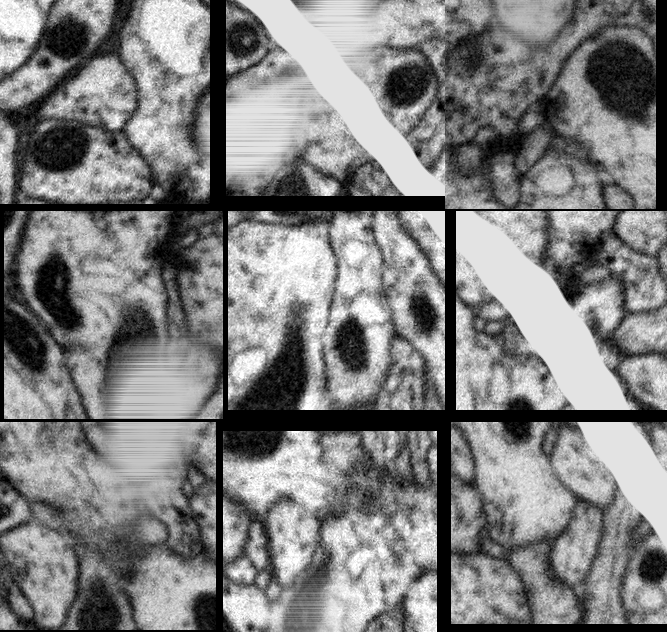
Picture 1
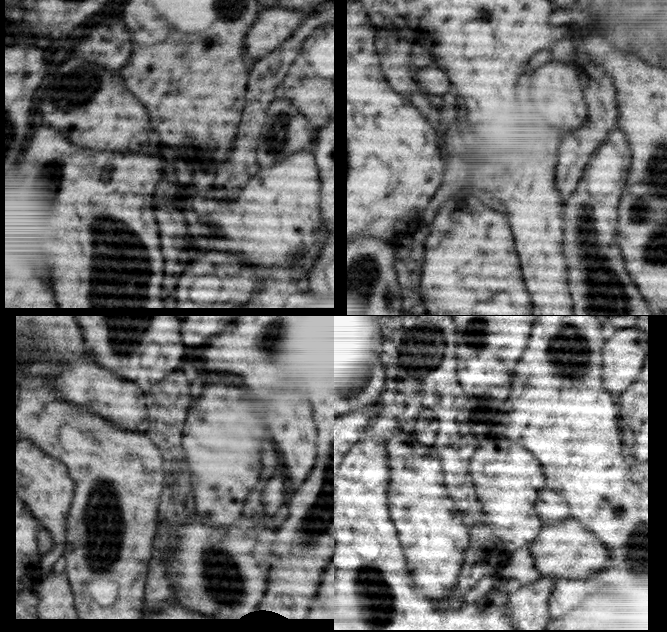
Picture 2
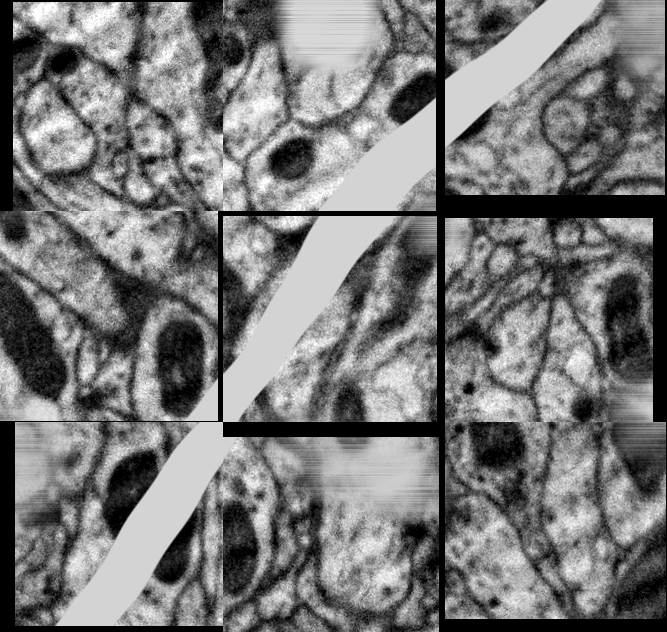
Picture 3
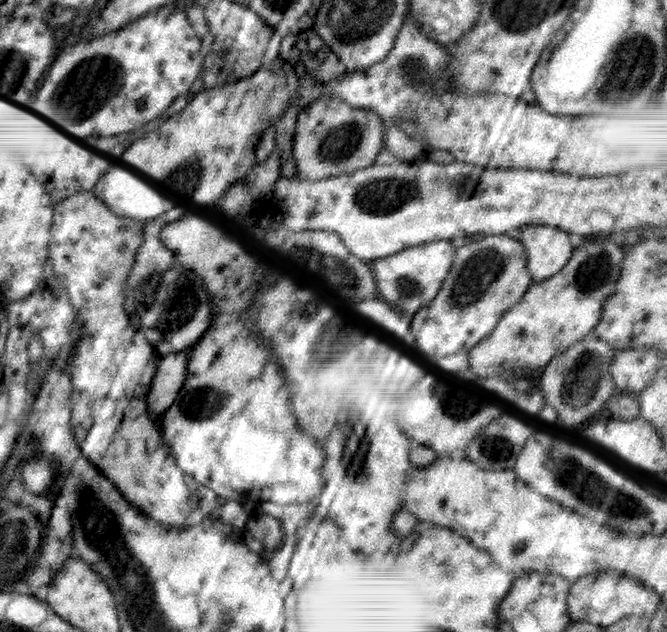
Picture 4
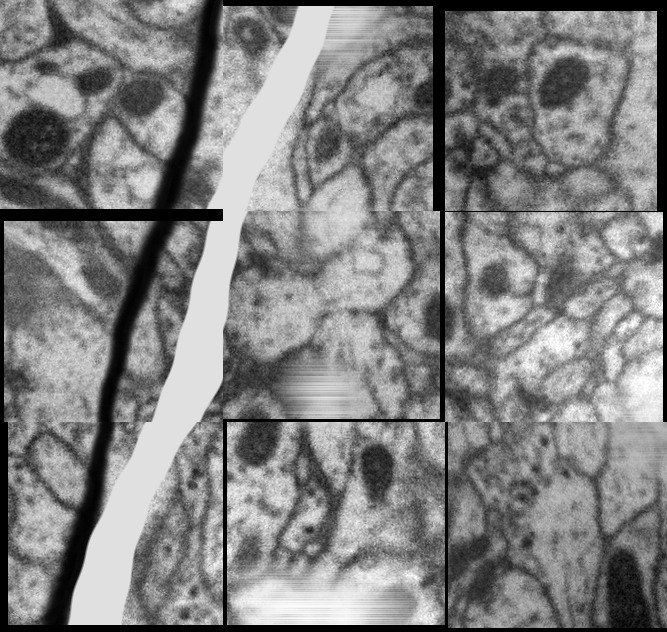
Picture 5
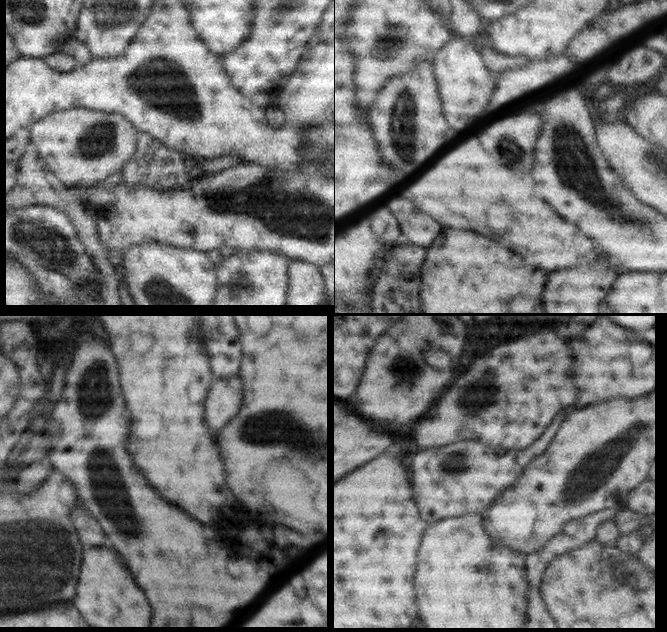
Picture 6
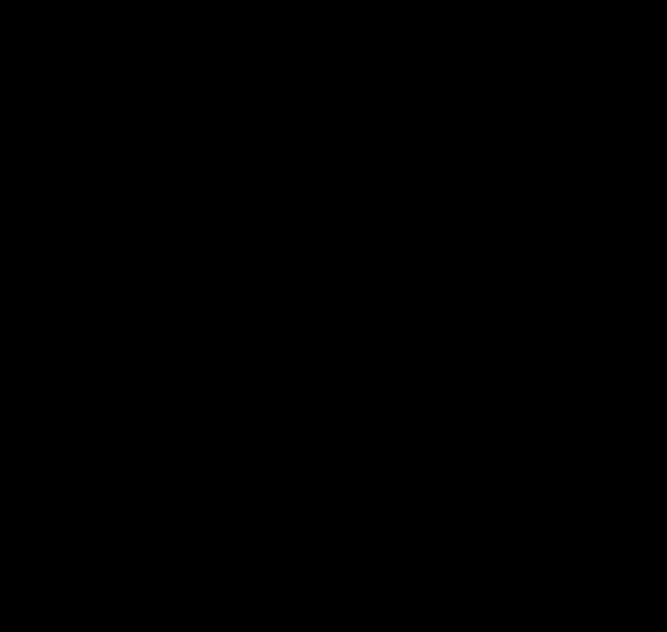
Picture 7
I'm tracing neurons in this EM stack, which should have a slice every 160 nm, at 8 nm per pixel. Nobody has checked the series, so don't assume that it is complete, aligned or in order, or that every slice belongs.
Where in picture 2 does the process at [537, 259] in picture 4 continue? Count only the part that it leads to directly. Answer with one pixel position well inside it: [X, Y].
[566, 549]

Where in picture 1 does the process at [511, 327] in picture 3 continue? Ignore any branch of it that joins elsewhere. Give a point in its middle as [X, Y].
[581, 462]

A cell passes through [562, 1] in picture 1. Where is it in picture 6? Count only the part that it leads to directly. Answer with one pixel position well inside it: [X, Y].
[223, 17]

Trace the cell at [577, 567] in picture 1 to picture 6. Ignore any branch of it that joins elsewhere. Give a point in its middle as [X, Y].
[572, 298]

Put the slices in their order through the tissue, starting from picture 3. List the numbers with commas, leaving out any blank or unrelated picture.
3, 5, 2, 1, 6, 4

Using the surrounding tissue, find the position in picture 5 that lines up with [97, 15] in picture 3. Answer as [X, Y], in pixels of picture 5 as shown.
[187, 51]

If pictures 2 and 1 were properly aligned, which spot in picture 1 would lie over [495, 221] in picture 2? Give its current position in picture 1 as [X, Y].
[504, 581]

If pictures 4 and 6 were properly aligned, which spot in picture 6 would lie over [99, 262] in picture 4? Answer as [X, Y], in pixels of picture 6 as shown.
[467, 595]

